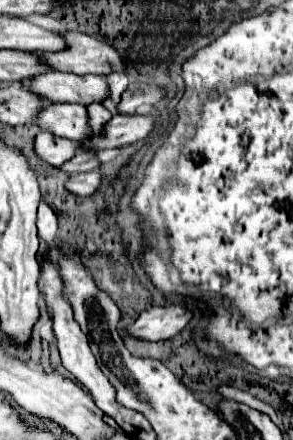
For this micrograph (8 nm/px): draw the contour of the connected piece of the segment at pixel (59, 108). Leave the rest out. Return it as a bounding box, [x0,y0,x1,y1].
[36,104,92,142]

